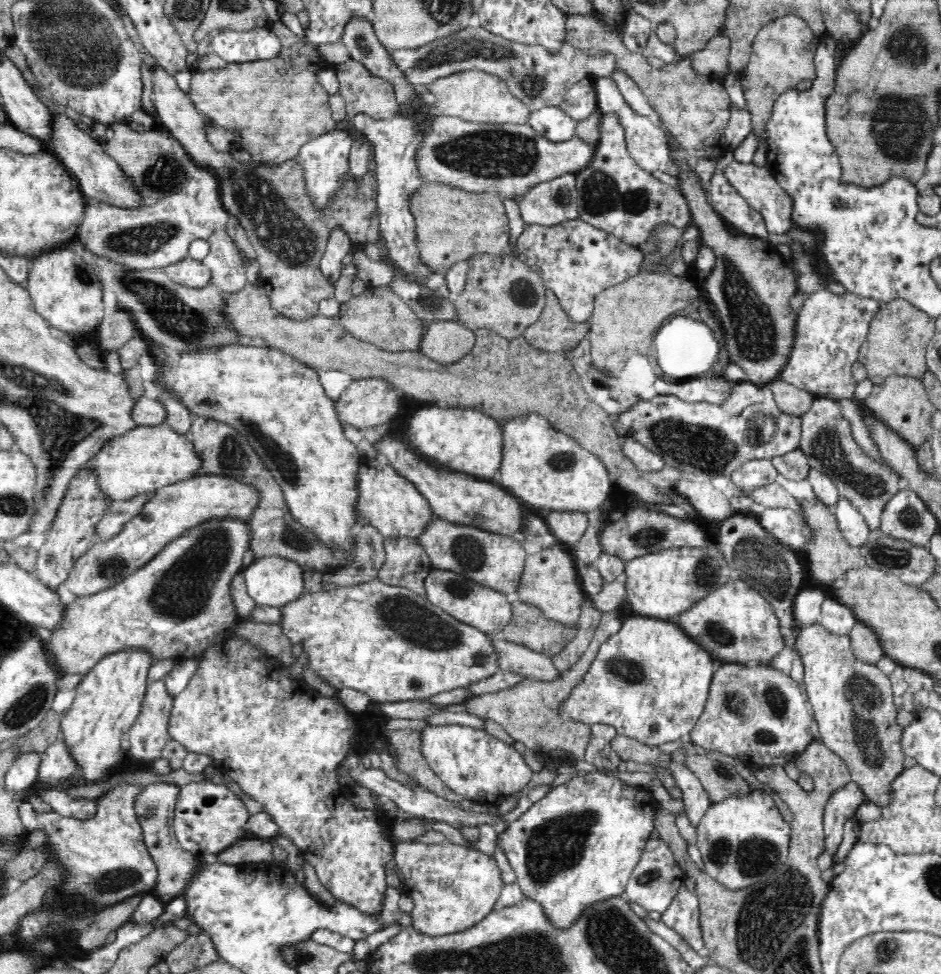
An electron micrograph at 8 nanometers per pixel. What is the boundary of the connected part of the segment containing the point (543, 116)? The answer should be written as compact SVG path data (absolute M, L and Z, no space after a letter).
M546 106L531 112L527 124L552 143L570 140L577 127L577 122L556 106Z

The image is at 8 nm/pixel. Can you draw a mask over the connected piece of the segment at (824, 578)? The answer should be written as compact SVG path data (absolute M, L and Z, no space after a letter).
M815 496L804 497L799 504L795 500L795 504L801 507L807 524L813 529L812 545L806 548L806 569L812 572L809 580L812 580L814 584L816 582L819 582L819 584L834 584L834 581L838 580L838 577L842 577L846 571L858 569L858 552L849 545L841 534L832 508L827 507Z

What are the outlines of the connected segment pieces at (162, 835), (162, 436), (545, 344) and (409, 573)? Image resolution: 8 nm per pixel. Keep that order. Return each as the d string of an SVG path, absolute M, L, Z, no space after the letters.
M159 782L150 784L149 787L145 788L145 791L142 792L136 802L136 809L138 816L140 817L141 825L142 825L142 834L145 836L145 843L149 847L149 852L153 855L153 860L157 864L158 877L157 883L155 884L155 888L152 891L152 894L163 903L168 904L168 902L172 902L174 898L178 898L178 896L183 896L184 890L184 879L192 872L192 866L196 864L198 861L202 861L202 865L209 864L211 858L205 857L196 857L191 852L184 850L178 839L176 838L174 829L173 829L173 818L174 818L174 809L176 808L176 797L179 793L179 782L174 785L172 783Z
M166 423L140 426L112 441L94 456L92 465L90 462L84 464L86 469L96 473L102 493L112 502L154 493L159 488L189 479L200 469L204 470L205 458L197 453L190 434L177 433Z
M546 289L545 305L538 317L523 336L535 347L548 352L568 352L590 330L590 320L576 323L562 309L558 297L550 289Z
M385 537L386 560L378 571L377 580L389 585L402 585L412 592L425 594L423 580L430 572L428 553L417 539L408 537Z

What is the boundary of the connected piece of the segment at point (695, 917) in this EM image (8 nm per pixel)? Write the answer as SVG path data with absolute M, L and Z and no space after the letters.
M684 883L681 884L673 903L661 914L661 920L665 926L676 930L696 953L702 957L707 954L701 930L699 901L695 892L690 892Z

